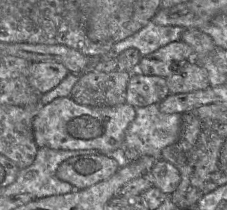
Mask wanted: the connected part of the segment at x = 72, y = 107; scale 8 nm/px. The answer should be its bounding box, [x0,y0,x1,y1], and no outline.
[33,97,136,154]

